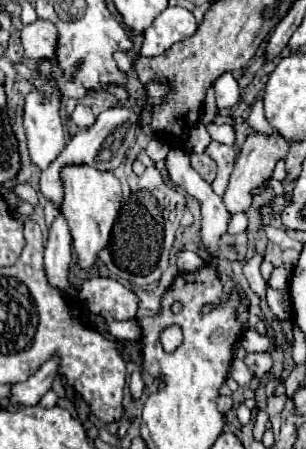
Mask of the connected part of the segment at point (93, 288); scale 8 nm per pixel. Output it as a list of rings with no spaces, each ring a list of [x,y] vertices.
[[[92,276],[82,284],[78,300],[92,312],[102,316],[106,322],[134,320],[138,298],[112,278]]]

